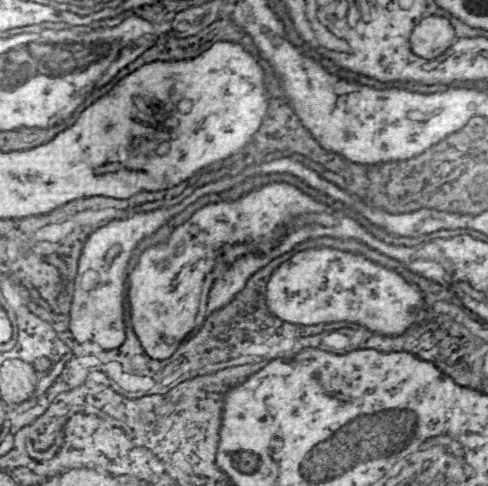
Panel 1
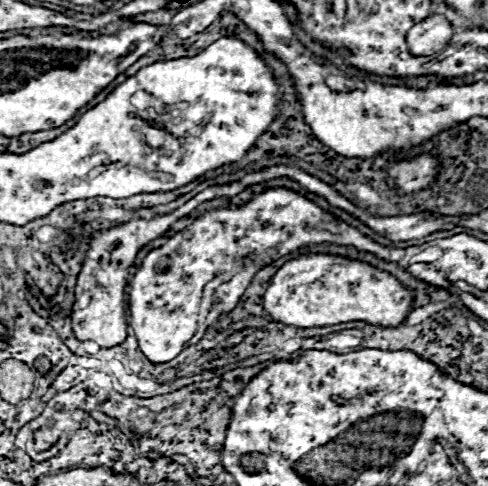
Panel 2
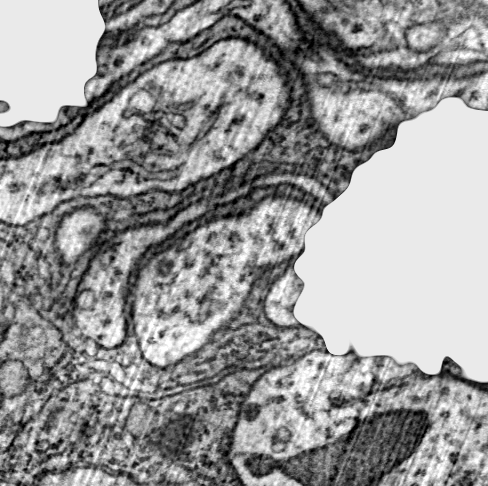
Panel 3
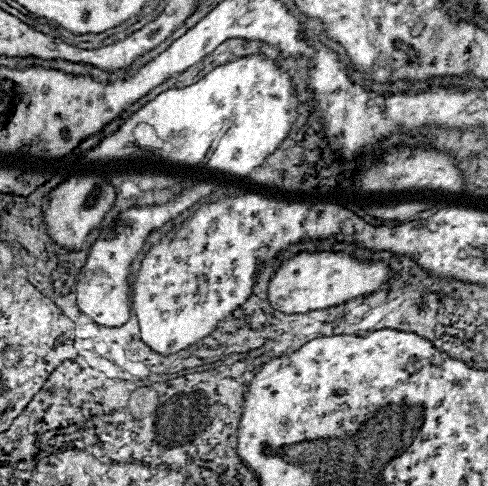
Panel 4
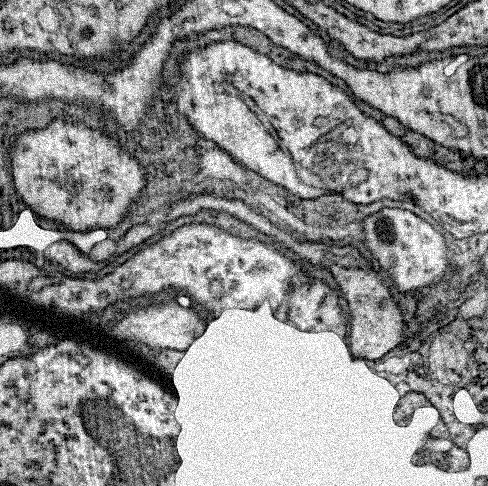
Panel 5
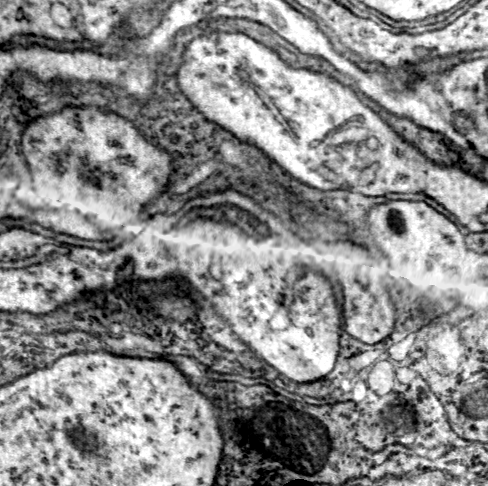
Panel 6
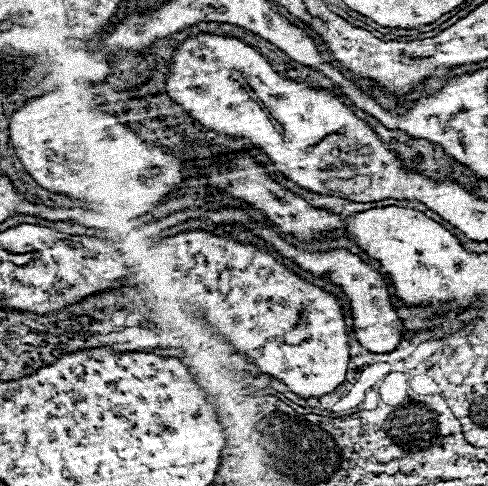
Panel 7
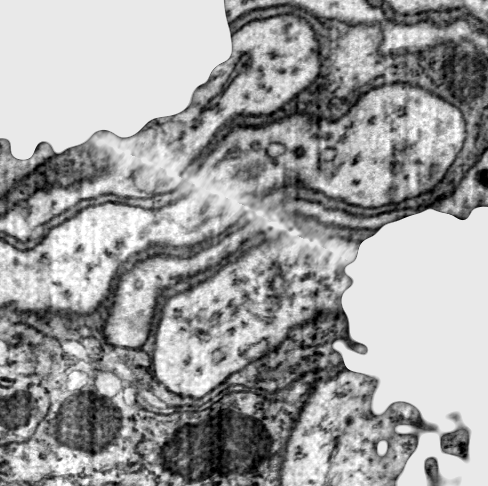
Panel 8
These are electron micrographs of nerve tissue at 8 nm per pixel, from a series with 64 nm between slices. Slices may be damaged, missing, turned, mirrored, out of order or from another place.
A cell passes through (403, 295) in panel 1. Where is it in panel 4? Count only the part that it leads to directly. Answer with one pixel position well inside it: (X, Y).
(307, 283)

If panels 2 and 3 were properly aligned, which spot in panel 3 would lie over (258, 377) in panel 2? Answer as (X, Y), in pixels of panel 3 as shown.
(258, 377)

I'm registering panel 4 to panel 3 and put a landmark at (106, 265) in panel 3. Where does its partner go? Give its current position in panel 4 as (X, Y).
(107, 241)

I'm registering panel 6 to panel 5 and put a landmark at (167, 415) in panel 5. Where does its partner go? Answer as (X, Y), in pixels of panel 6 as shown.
(147, 434)

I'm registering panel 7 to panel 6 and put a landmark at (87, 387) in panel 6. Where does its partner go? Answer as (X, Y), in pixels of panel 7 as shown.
(93, 380)

